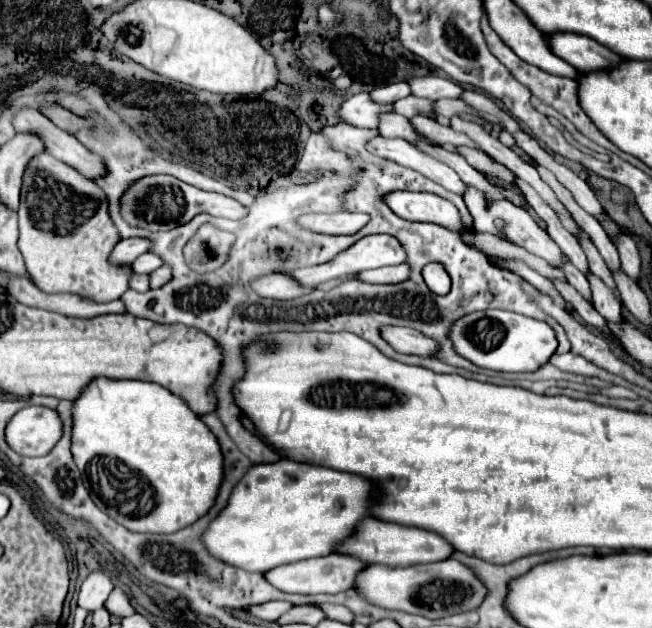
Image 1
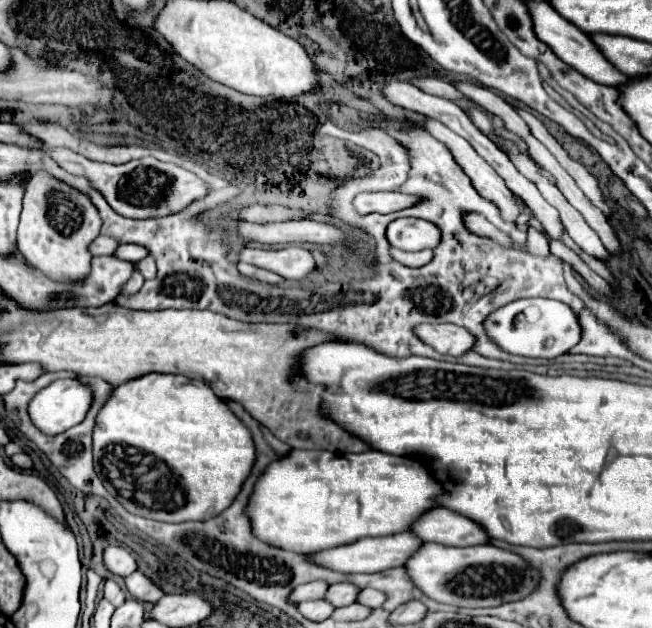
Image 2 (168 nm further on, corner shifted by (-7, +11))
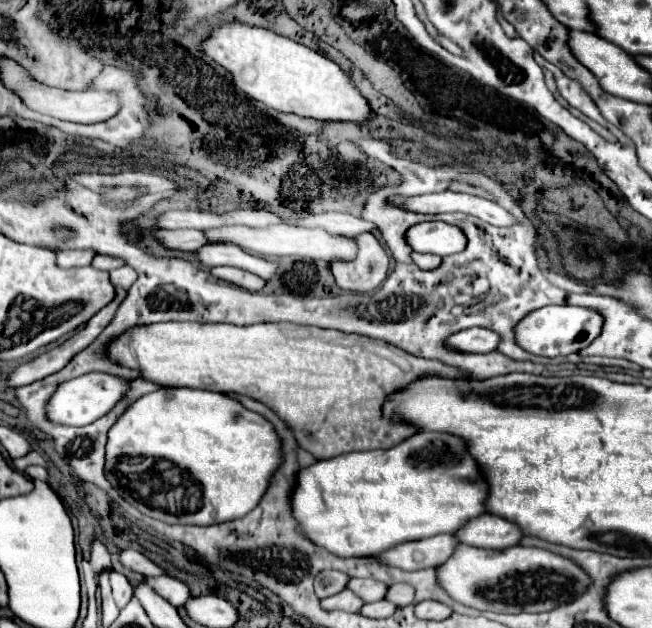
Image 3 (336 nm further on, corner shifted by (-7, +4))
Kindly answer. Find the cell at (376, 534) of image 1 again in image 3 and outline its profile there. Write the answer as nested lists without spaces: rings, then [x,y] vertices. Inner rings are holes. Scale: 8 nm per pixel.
[[[483,514],[475,520],[471,520],[463,530],[455,532],[459,536],[459,542],[471,544],[477,548],[493,548],[493,550],[505,550],[509,546],[517,546],[523,538],[523,532],[517,524],[495,516],[495,514]]]

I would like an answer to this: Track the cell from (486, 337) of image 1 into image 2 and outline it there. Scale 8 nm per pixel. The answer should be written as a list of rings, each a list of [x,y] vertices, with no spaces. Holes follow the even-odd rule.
[[[517,299],[511,301],[493,313],[483,323],[489,339],[503,351],[511,355],[535,357],[535,359],[553,359],[567,353],[573,345],[579,343],[581,327],[573,311],[553,299]]]

